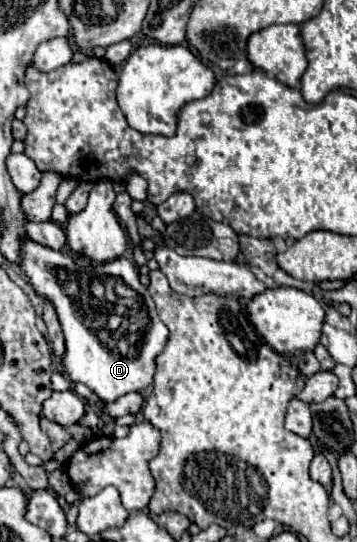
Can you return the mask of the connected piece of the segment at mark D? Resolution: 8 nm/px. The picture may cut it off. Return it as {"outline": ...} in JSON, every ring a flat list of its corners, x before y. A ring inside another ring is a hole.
{"outline":[[28,236,22,238,22,262,20,270,28,276,32,288,52,302,58,320,64,330,66,338,66,354,64,354,64,368,72,382,82,382,102,402,116,400,118,396,134,390,144,390,152,384,154,376,154,358,164,350,168,328,158,318,154,300,148,298,146,288,138,280,138,270,126,258,116,258,114,262,96,264,90,270,80,270,72,256,64,252,50,250,42,244,36,244]]}

